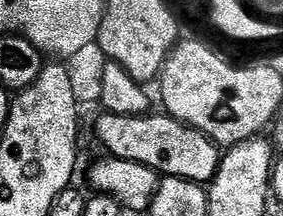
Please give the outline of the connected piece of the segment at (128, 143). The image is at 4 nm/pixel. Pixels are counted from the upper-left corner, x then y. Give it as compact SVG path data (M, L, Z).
M106 111L100 114L95 121L95 137L107 148L110 156L129 163L141 163L159 174L160 178L176 177L206 186L215 177L221 160L220 146L196 129L166 115L129 117Z

